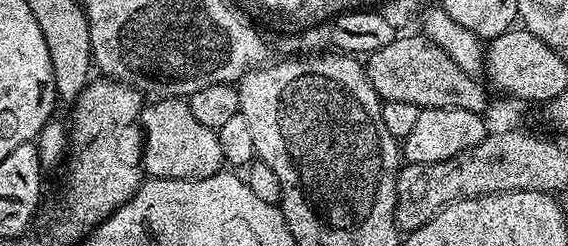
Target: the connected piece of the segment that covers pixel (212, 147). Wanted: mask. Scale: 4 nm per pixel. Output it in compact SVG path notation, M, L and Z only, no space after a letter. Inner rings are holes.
M160 97L149 102L140 112L138 126L143 131L142 168L145 176L153 179L201 179L215 175L225 166L217 132L194 118L187 98Z

